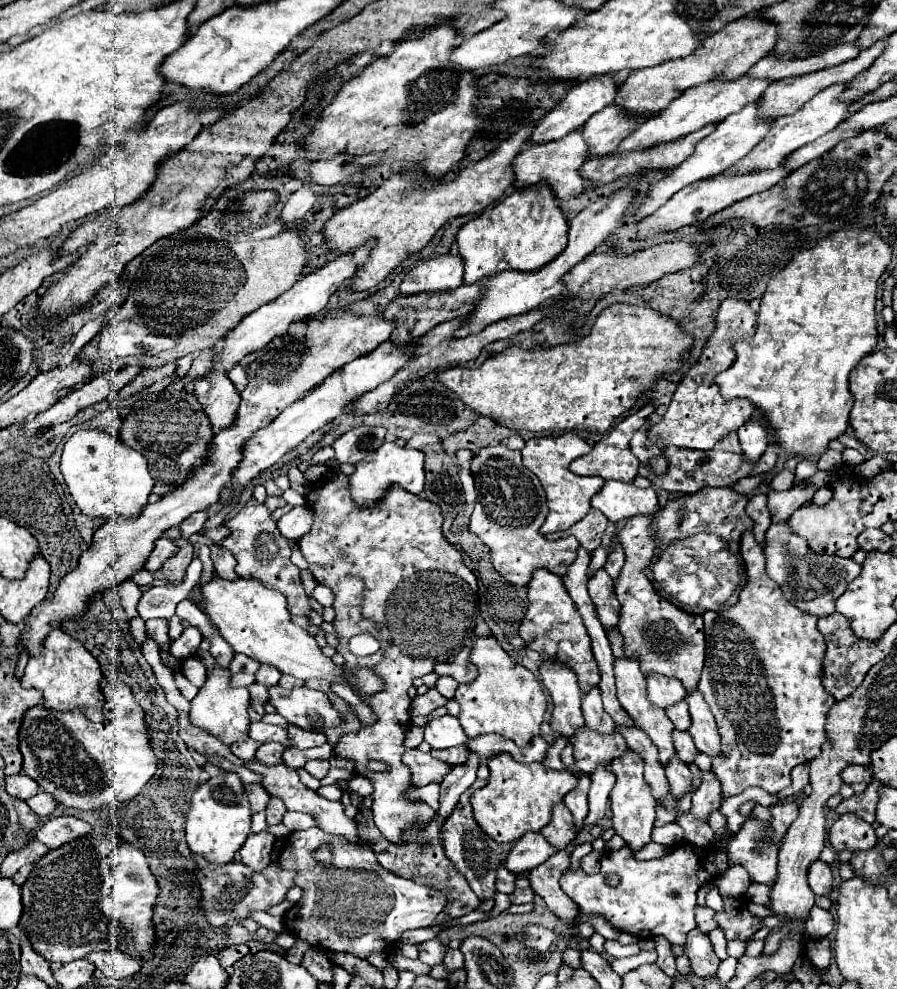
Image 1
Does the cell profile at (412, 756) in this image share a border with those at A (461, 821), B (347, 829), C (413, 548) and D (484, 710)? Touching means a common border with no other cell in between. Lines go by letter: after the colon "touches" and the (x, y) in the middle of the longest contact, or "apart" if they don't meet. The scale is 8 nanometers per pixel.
A: apart
B: apart
C: touches (409, 768)
D: apart

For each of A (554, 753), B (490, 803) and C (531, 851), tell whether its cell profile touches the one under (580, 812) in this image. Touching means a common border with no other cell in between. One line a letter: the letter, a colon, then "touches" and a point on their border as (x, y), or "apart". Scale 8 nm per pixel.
A: apart
B: touches (572, 788)
C: apart

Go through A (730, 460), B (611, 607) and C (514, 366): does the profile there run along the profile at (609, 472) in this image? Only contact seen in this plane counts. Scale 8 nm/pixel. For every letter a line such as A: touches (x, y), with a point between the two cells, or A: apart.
A: touches (633, 453)
B: apart
C: touches (606, 430)

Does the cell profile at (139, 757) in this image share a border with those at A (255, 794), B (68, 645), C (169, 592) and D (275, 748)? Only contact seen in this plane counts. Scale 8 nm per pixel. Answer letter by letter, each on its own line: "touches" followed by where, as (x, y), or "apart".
A: apart
B: touches (82, 709)
C: apart
D: apart

